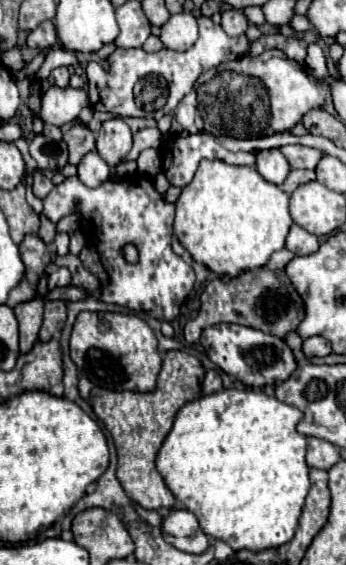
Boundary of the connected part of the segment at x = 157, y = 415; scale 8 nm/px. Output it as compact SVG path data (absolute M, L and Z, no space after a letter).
M168 351L162 363L162 371L158 375L158 385L152 393L132 393L132 391L104 391L100 387L92 389L92 409L96 417L110 431L116 451L118 451L118 469L116 477L122 483L126 495L144 509L150 511L172 511L178 507L172 491L166 487L162 475L156 471L156 455L172 429L174 417L182 405L188 401L200 399L202 381L204 381L202 363L184 353L184 351Z

